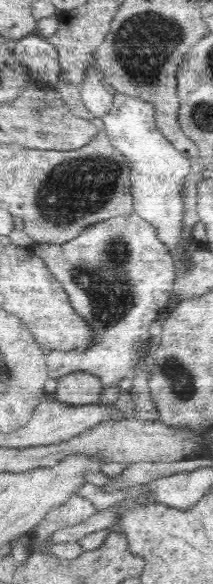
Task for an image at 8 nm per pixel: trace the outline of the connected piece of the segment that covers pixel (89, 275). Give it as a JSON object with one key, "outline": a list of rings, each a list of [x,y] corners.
{"outline":[[[132,215],[130,219],[112,217],[108,221],[100,221],[96,225],[86,227],[76,239],[71,239],[62,245],[33,243],[31,248],[34,254],[44,260],[48,270],[62,284],[74,310],[95,330],[95,341],[86,352],[46,352],[45,363],[49,377],[60,379],[68,373],[85,371],[99,377],[104,389],[118,386],[126,377],[132,379],[134,366],[137,365],[139,351],[144,343],[142,339],[146,339],[150,323],[158,320],[160,309],[167,307],[174,286],[174,260],[168,253],[168,247],[162,241],[158,241],[156,229],[138,215]]]}

